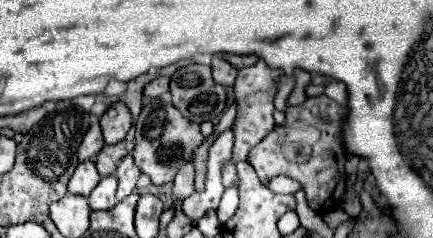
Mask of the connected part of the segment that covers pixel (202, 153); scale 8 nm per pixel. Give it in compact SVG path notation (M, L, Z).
M212 137L208 141L204 141L194 155L194 167L196 167L196 191L200 191L204 187L204 175L206 175L206 159L208 159L208 149L212 145Z

